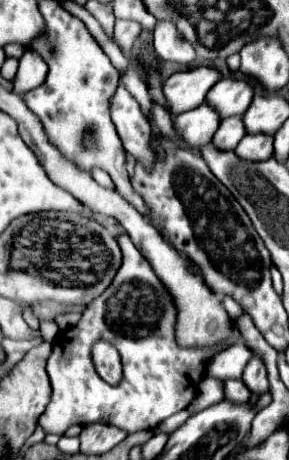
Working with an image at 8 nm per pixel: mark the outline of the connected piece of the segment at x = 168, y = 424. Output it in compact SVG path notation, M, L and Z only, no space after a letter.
M188 408L186 410L182 410L178 416L170 416L170 418L166 418L160 426L158 426L158 432L164 432L164 434L172 434L178 426L182 426L188 418L190 418L192 414L188 412Z

